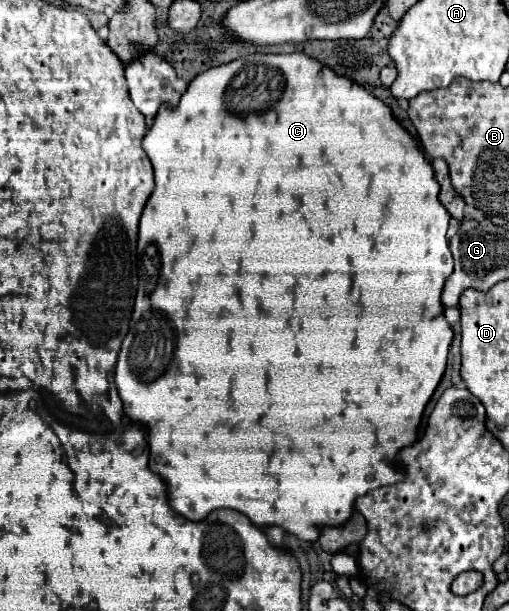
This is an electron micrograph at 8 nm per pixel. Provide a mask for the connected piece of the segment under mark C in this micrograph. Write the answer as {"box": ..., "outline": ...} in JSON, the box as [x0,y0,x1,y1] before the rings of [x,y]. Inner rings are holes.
{"box":[116,53,454,541],"outline":[[[254,53],[254,55],[234,59],[226,65],[218,65],[218,67],[212,67],[212,69],[196,75],[190,81],[184,95],[180,97],[178,105],[174,105],[174,107],[162,105],[160,107],[160,111],[154,119],[154,125],[144,135],[144,151],[150,157],[150,163],[154,167],[156,187],[154,187],[154,191],[152,191],[152,195],[150,195],[150,199],[142,211],[142,217],[140,217],[140,233],[138,233],[138,279],[140,279],[140,283],[138,283],[136,305],[134,305],[134,313],[132,313],[132,321],[130,321],[130,331],[122,341],[122,349],[118,353],[118,363],[116,363],[116,387],[118,387],[120,399],[124,403],[124,413],[132,421],[140,421],[148,427],[148,433],[150,433],[150,439],[148,439],[150,461],[148,461],[148,465],[166,483],[168,501],[170,501],[170,507],[174,511],[178,511],[180,515],[184,515],[192,521],[200,521],[200,519],[204,519],[204,515],[208,515],[214,509],[230,507],[230,509],[244,513],[254,525],[260,525],[260,527],[262,525],[278,525],[284,531],[294,533],[302,541],[316,541],[320,525],[340,525],[348,519],[348,515],[352,513],[352,505],[354,505],[356,497],[366,495],[368,491],[372,491],[376,487],[394,485],[404,477],[404,473],[400,469],[394,469],[396,467],[394,465],[396,453],[402,447],[412,445],[416,441],[416,429],[420,425],[424,407],[430,401],[430,397],[432,397],[434,389],[438,387],[438,383],[444,375],[444,369],[446,369],[446,357],[448,357],[448,349],[450,349],[454,333],[452,333],[446,317],[442,317],[442,319],[436,319],[436,317],[444,315],[440,295],[442,295],[444,281],[452,273],[452,253],[450,253],[448,239],[446,239],[446,231],[448,231],[451,216],[448,209],[438,199],[440,185],[434,177],[434,167],[426,159],[418,137],[408,133],[396,121],[396,117],[384,105],[382,99],[372,95],[368,89],[364,89],[364,85],[354,83],[352,79],[346,79],[344,75],[334,73],[330,67],[324,67],[320,61],[310,59],[308,55],[302,55],[302,53],[292,53],[292,55]]]}

